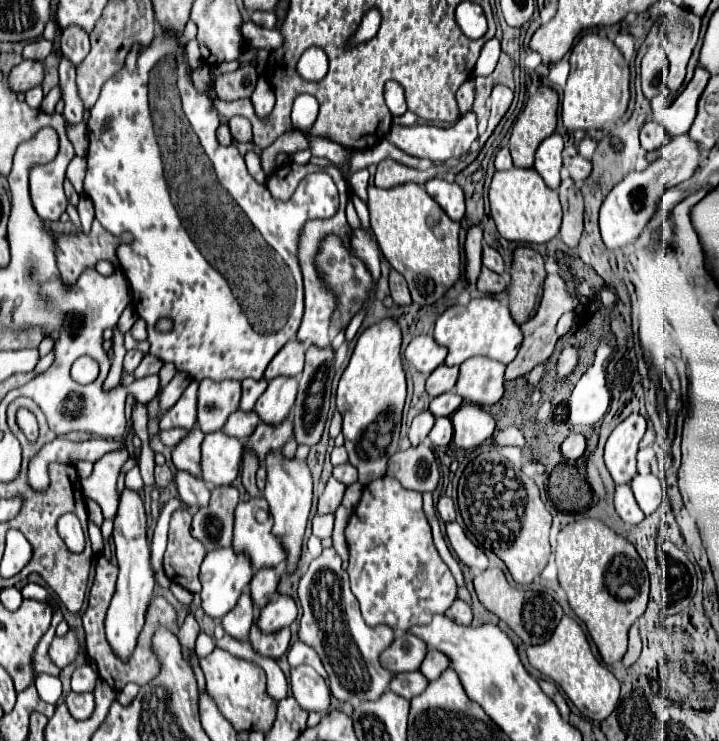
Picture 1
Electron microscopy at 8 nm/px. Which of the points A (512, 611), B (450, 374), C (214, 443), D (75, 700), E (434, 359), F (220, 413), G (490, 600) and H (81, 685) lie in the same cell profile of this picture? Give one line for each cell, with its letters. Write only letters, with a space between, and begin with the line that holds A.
A G
B
C
D
E
F
H

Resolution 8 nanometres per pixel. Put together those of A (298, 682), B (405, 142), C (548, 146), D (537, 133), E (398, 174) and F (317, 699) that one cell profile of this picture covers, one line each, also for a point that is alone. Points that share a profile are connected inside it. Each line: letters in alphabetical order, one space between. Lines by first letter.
A F
B
C
D
E

